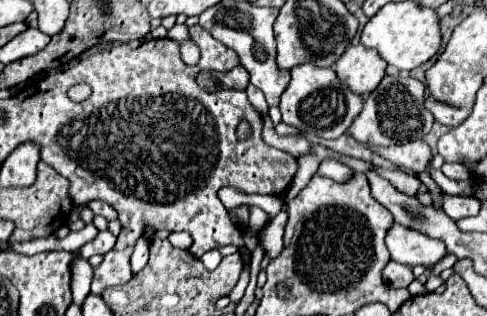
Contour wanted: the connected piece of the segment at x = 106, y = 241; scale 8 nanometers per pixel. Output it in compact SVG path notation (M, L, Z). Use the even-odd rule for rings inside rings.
M108 230L98 232L98 236L96 236L94 240L90 240L88 244L84 244L84 246L80 248L80 256L88 260L88 258L94 256L94 254L106 254L108 250L114 248L114 242L116 242L116 236L112 236Z

